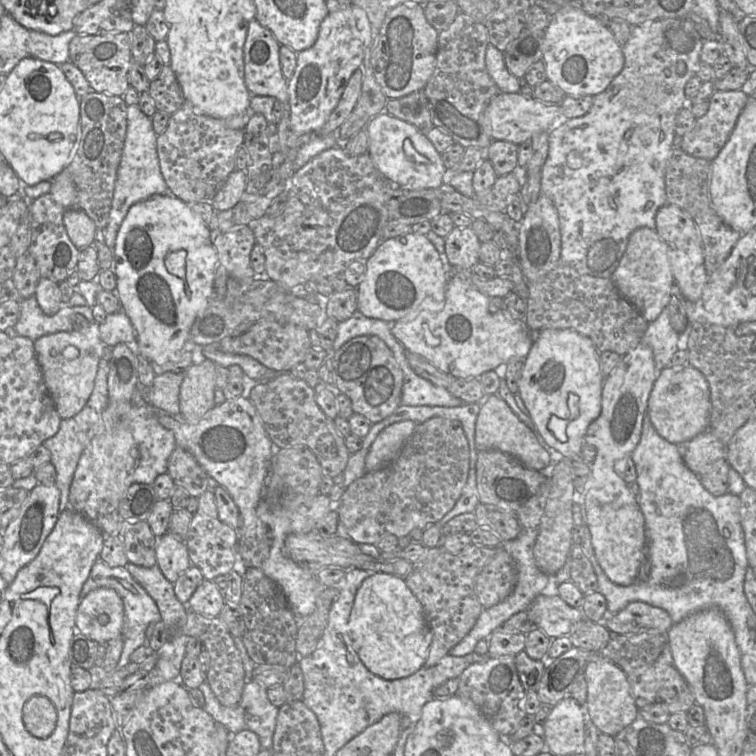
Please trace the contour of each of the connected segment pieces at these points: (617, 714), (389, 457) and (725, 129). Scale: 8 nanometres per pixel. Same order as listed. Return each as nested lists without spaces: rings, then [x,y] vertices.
[[[607,658],[590,661],[584,675],[587,683],[586,706],[592,722],[600,734],[616,738],[639,717],[639,708],[632,697],[627,675]]]
[[[410,420],[393,423],[384,428],[366,456],[365,470],[373,472],[389,465],[412,435],[416,423]]]
[[[742,90],[714,92],[705,115],[681,141],[681,149],[697,158],[713,161],[730,138],[748,96]]]

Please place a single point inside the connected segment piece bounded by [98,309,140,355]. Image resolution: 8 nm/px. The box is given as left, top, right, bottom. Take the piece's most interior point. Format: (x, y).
(117, 328)

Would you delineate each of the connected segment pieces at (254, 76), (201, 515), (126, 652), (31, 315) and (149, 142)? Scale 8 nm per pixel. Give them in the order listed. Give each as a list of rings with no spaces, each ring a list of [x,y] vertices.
[[[257,18],[250,21],[244,45],[245,83],[251,95],[272,96],[289,105],[288,80],[282,73],[280,46],[271,31]]]
[[[206,490],[200,497],[196,513],[190,523],[184,539],[191,565],[198,567],[205,580],[227,575],[235,569],[240,569],[238,558],[238,530],[224,524],[218,516],[215,493]]]
[[[101,557],[94,563],[91,573],[83,585],[80,593],[80,601],[87,594],[97,588],[109,588],[114,590],[122,599],[124,605],[124,625],[122,630],[123,650],[116,669],[128,664],[132,653],[145,644],[152,635],[154,624],[161,620],[155,601],[145,589],[131,576],[127,567],[110,567]]]
[[[31,296],[20,300],[20,316],[13,333],[36,341],[44,335],[73,331],[72,319],[76,313],[83,315],[90,324],[96,323],[92,307],[88,305],[72,307],[64,304],[56,314],[49,316],[41,310],[36,296]]]
[[[139,104],[127,106],[127,131],[117,171],[114,196],[109,214],[109,221],[104,229],[105,242],[113,251],[113,264],[110,269],[116,276],[114,250],[117,234],[129,209],[136,203],[151,198],[155,195],[167,195],[169,190],[160,170],[157,154],[157,135],[153,129],[152,118],[145,115]]]

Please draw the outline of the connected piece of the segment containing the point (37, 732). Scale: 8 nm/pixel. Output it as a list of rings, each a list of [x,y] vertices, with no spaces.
[[[35,696],[23,707],[23,722],[26,730],[39,739],[48,738],[57,724],[57,712],[45,696]]]

